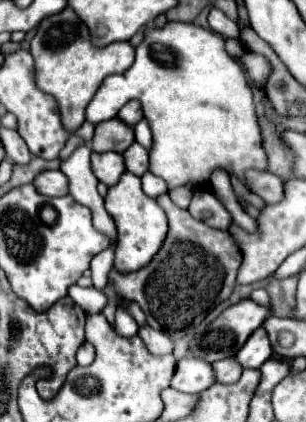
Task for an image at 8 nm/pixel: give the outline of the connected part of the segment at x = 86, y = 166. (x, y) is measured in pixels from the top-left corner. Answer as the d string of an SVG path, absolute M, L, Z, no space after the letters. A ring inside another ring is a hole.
M86 144L78 146L72 152L72 156L60 164L60 170L68 176L70 196L76 202L88 206L94 216L94 226L100 232L106 232L106 236L110 236L110 240L114 240L116 226L114 226L114 220L110 218L110 214L104 210L104 198L96 190L98 178L94 176L92 166L90 166L90 154L92 154L90 146L86 146Z

